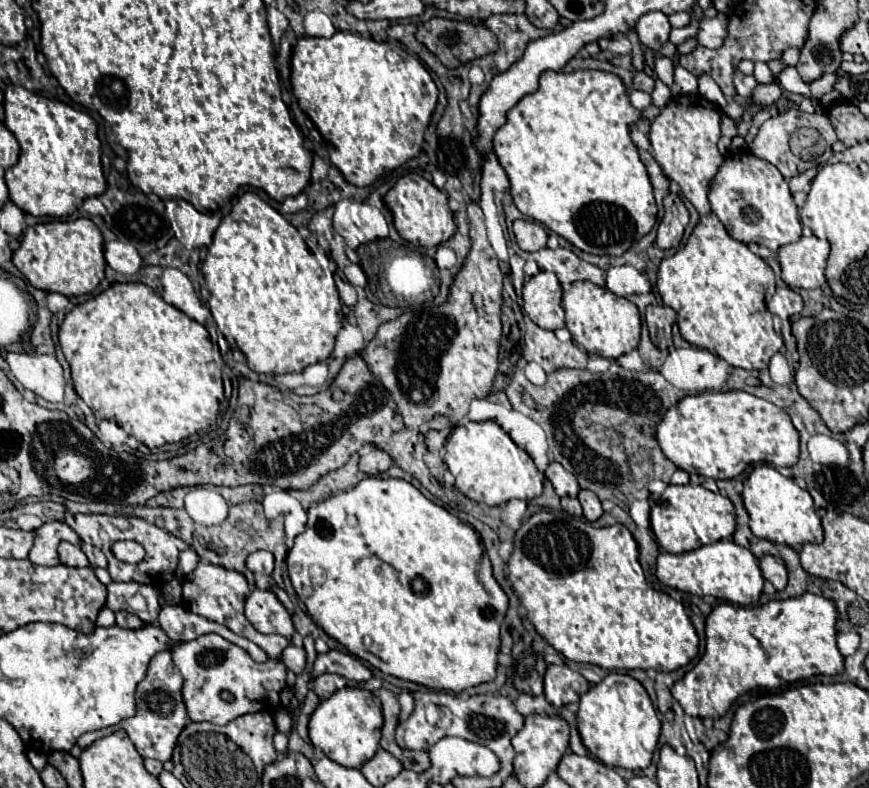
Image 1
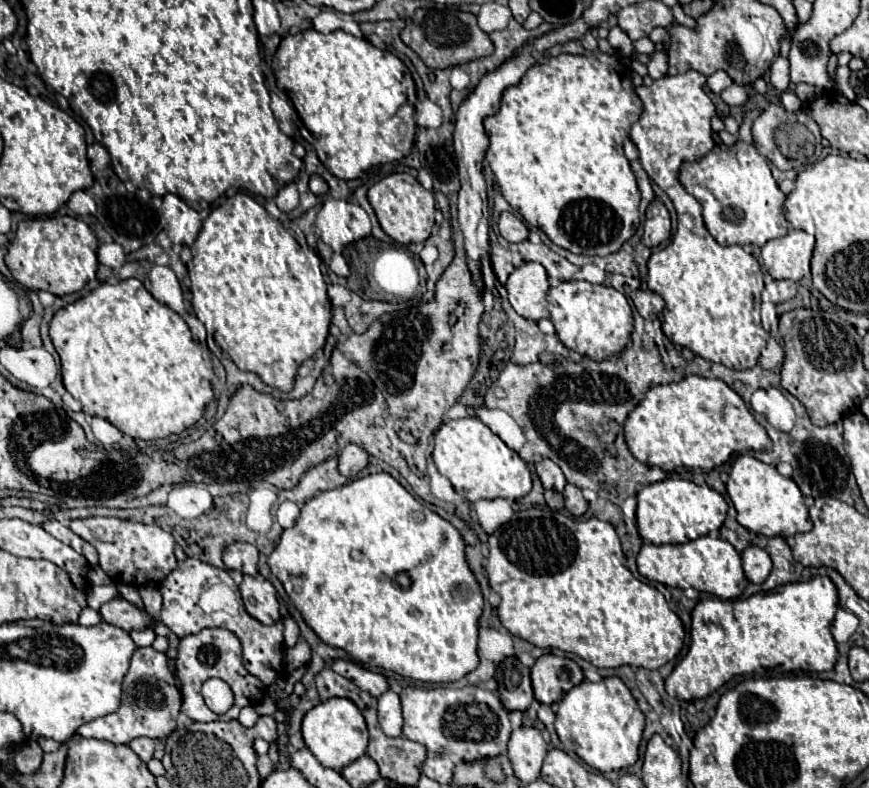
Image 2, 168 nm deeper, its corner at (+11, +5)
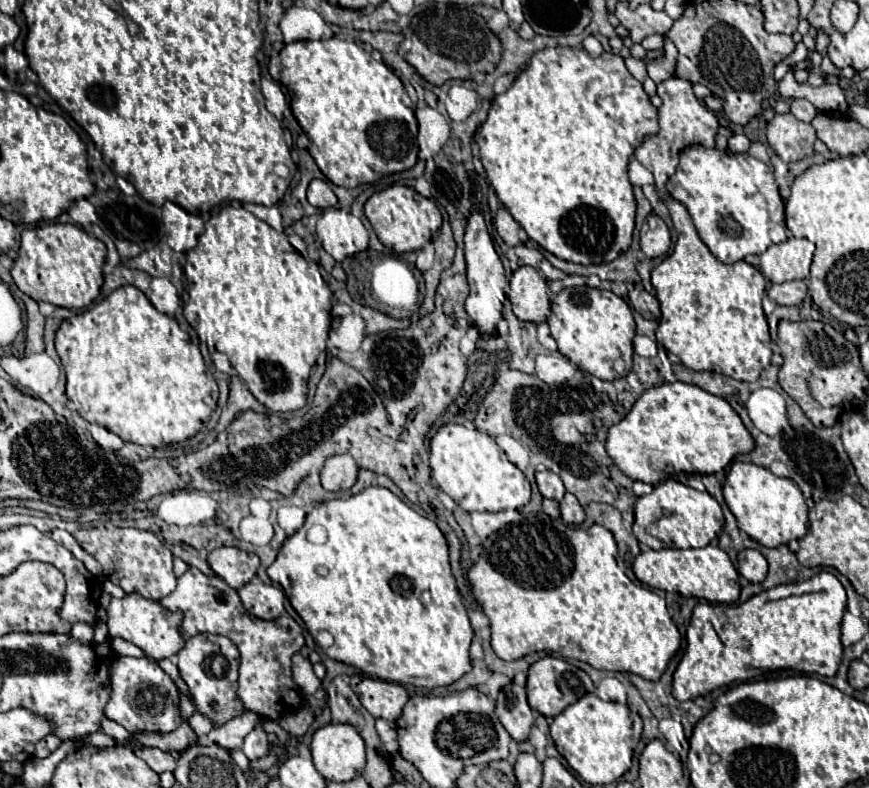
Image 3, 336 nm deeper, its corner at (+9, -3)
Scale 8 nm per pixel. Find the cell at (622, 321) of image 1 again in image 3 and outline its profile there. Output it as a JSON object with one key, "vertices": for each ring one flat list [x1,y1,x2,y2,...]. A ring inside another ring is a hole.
{"vertices":[[590,287,562,289,552,299,552,315,548,319,548,325,552,337,558,343,558,351,580,369,606,381,614,381,630,373,634,353,632,339,636,325,632,309,612,291]]}

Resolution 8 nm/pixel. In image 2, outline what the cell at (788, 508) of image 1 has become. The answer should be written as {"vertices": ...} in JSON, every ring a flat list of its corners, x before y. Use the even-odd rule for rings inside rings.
{"vertices":[[740,455,732,463,726,491,734,509,738,511,738,523,754,533,762,533,766,537,790,537,802,531,810,531,813,527,805,497,800,493,798,485,792,479,782,477,774,465,766,465,752,455]]}

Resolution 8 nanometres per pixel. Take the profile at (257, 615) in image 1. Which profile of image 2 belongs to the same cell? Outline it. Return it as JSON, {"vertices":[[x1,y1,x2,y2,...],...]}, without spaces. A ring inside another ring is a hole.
{"vertices":[[244,575,240,583,240,593,242,593,246,611,254,619,262,621,264,625,272,625,274,621,280,619,280,611,278,611,280,605,276,599,276,589,268,579]]}

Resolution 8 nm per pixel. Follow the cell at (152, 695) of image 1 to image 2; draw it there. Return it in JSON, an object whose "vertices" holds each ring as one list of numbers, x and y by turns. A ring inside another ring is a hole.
{"vertices":[[142,647,142,649,136,649,130,659,130,667,122,683,122,703,118,711,84,723,76,733,82,737,106,739,118,745,130,743,136,737,164,739,176,729,180,705,182,705,182,695,176,687,174,675,168,669,166,655,154,651,152,647]]}

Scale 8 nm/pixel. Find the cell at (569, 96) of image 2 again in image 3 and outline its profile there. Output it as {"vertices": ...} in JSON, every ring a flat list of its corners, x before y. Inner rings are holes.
{"vertices":[[548,47,538,51,528,67,522,71,522,75,514,81,514,85,494,97,494,103,490,107,490,113,486,117,486,123,474,133,474,141,480,149,482,165,488,173,488,179,498,195,498,199,504,203,504,207,510,211,510,215,520,223,520,227,528,233,530,239,534,239,540,247,554,253,556,257,580,265,592,265,592,263,610,263,620,253,624,253,632,243,632,231,634,231,634,215,636,215,636,199,632,193,632,185,628,181,628,161,634,155,634,149,642,143,644,135,658,131,658,115,656,107,652,107,650,97,644,93,642,83,636,81,630,71,624,65,624,59,614,53,602,53,600,57,592,59,584,49,570,49,570,47]]}

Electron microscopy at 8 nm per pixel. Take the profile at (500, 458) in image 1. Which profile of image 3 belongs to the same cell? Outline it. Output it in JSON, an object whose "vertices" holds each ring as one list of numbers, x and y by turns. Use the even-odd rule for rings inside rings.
{"vertices":[[448,423,430,441,430,467,434,483,444,489,464,511,520,509,530,501,530,481,508,461,496,441,478,429]]}

